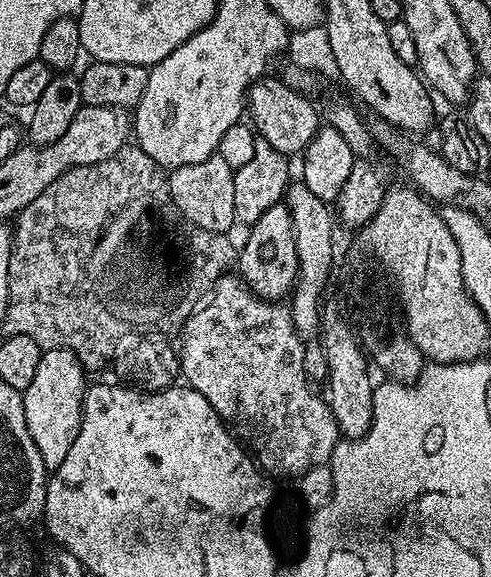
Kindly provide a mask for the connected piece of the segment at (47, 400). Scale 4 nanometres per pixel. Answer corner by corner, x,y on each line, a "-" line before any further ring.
46,348
39,358
31,386
27,386
23,393
23,414
27,416
27,430
31,432
31,442
35,442
43,458
46,473
51,474
63,466
63,458
67,458
67,450
71,450
75,434
79,434
87,387
85,375
86,369
69,348

